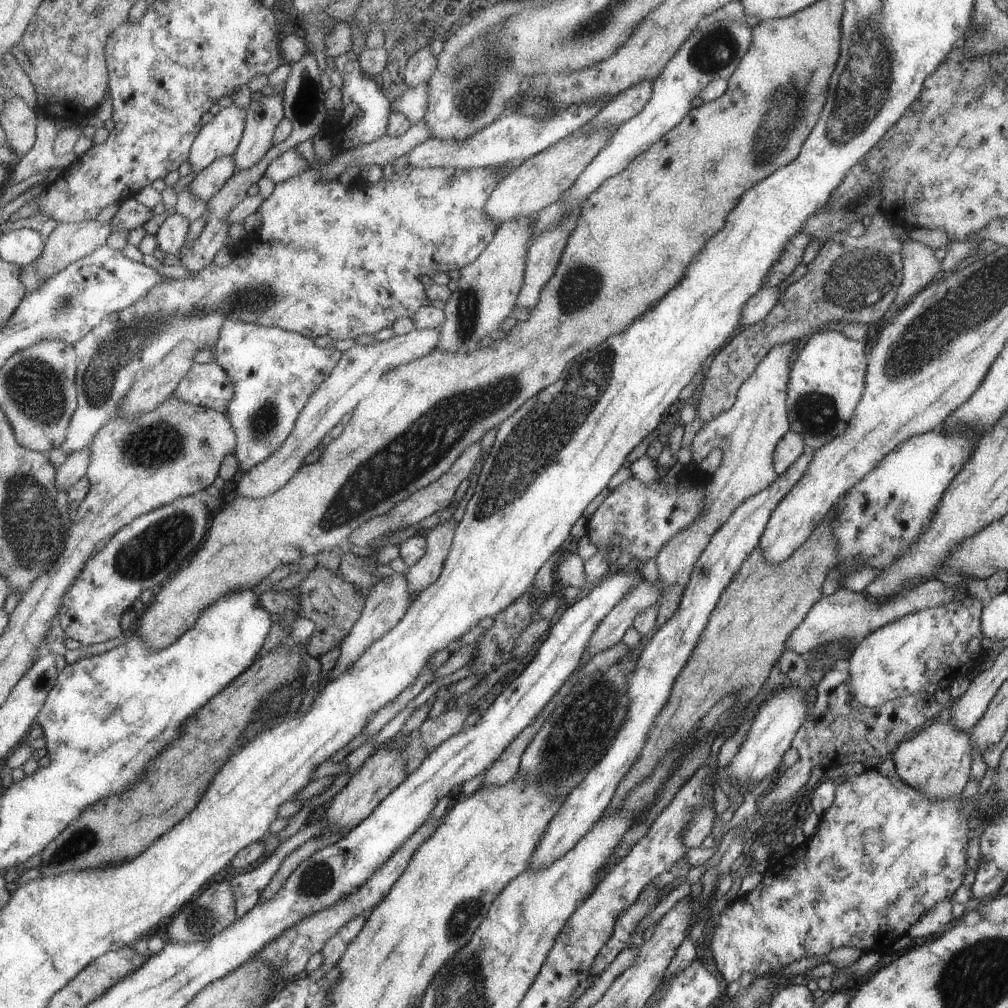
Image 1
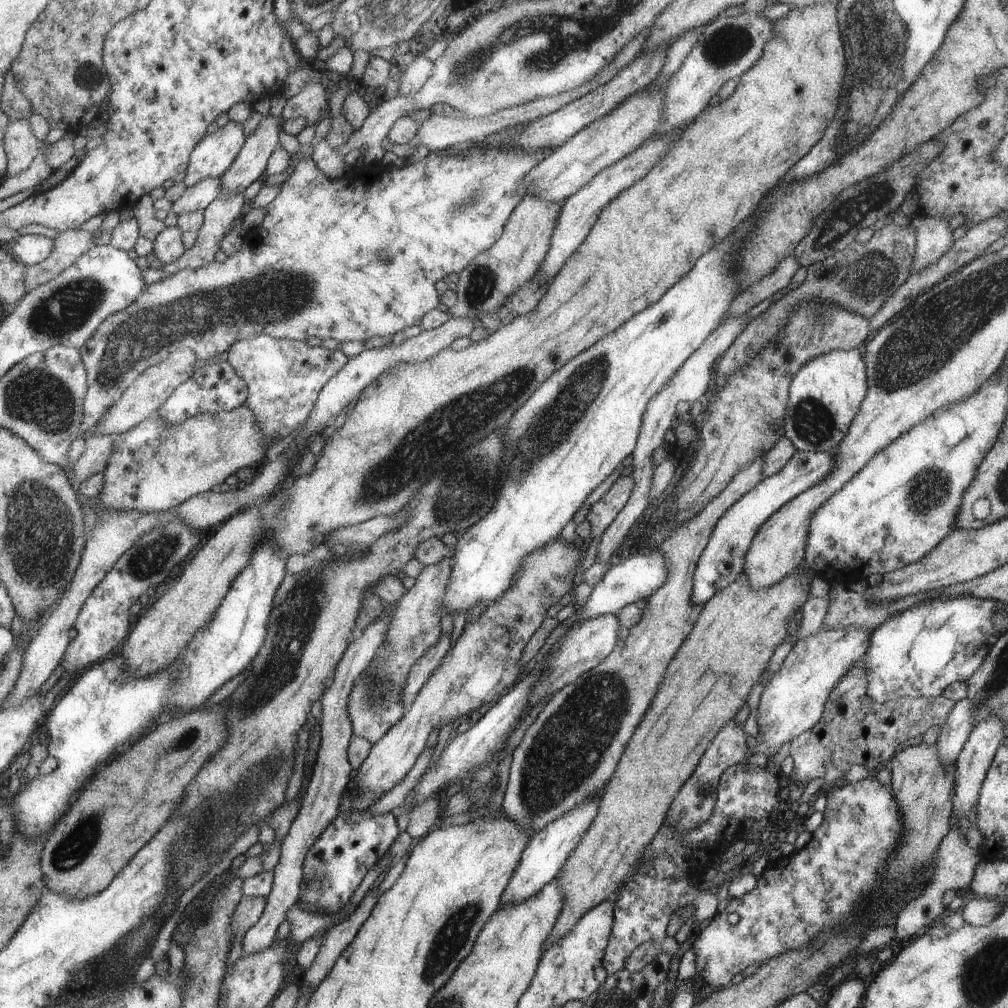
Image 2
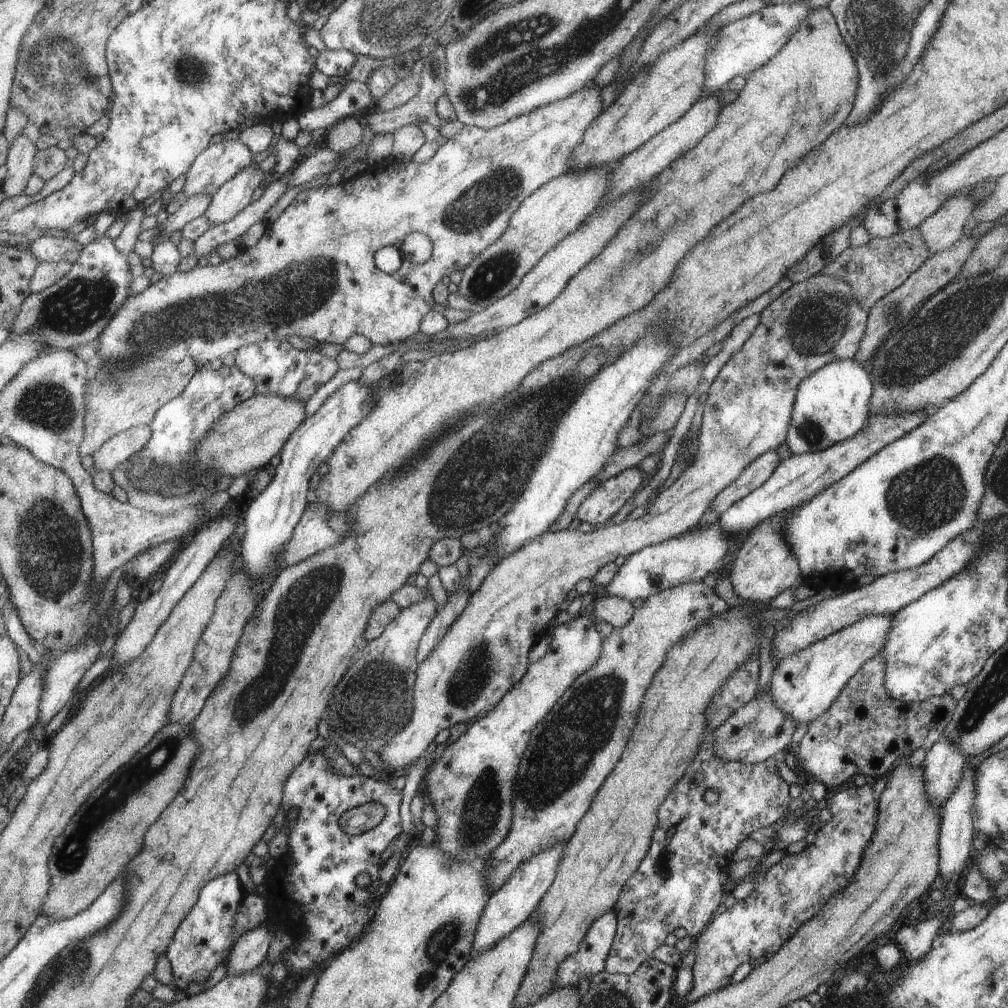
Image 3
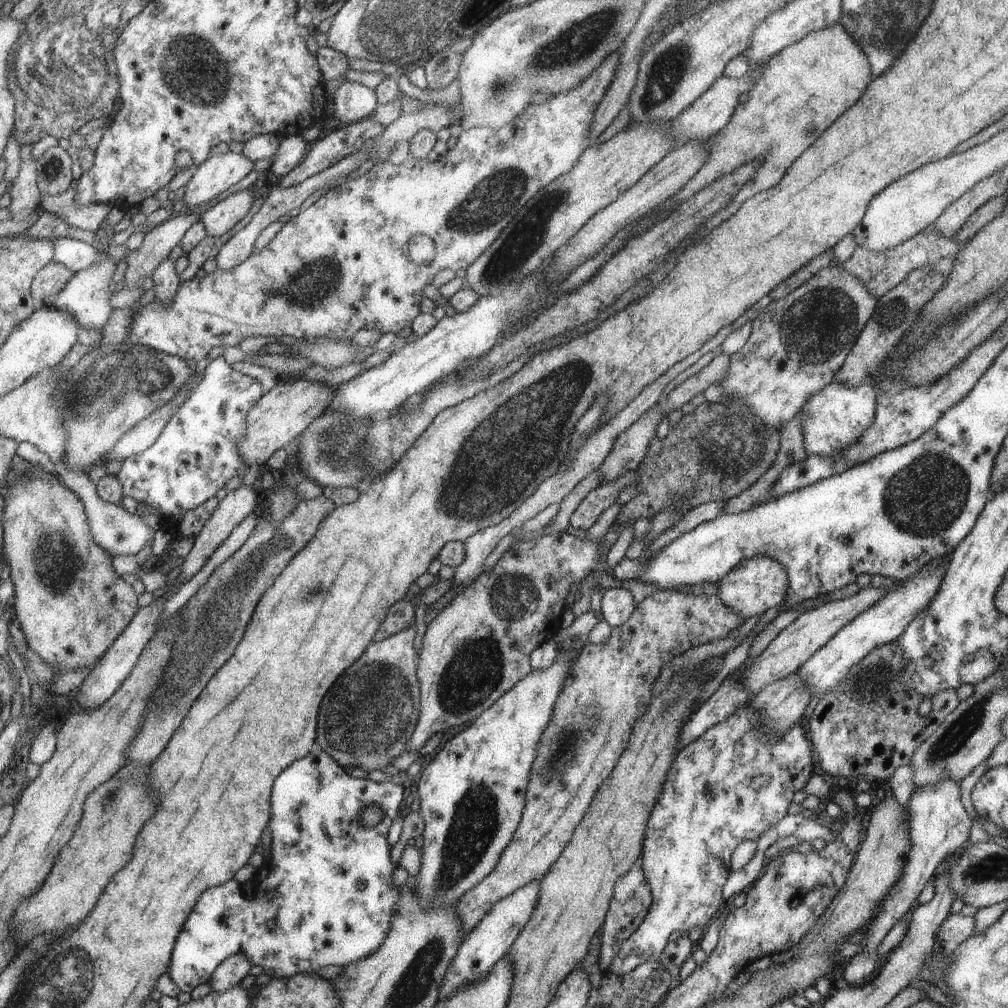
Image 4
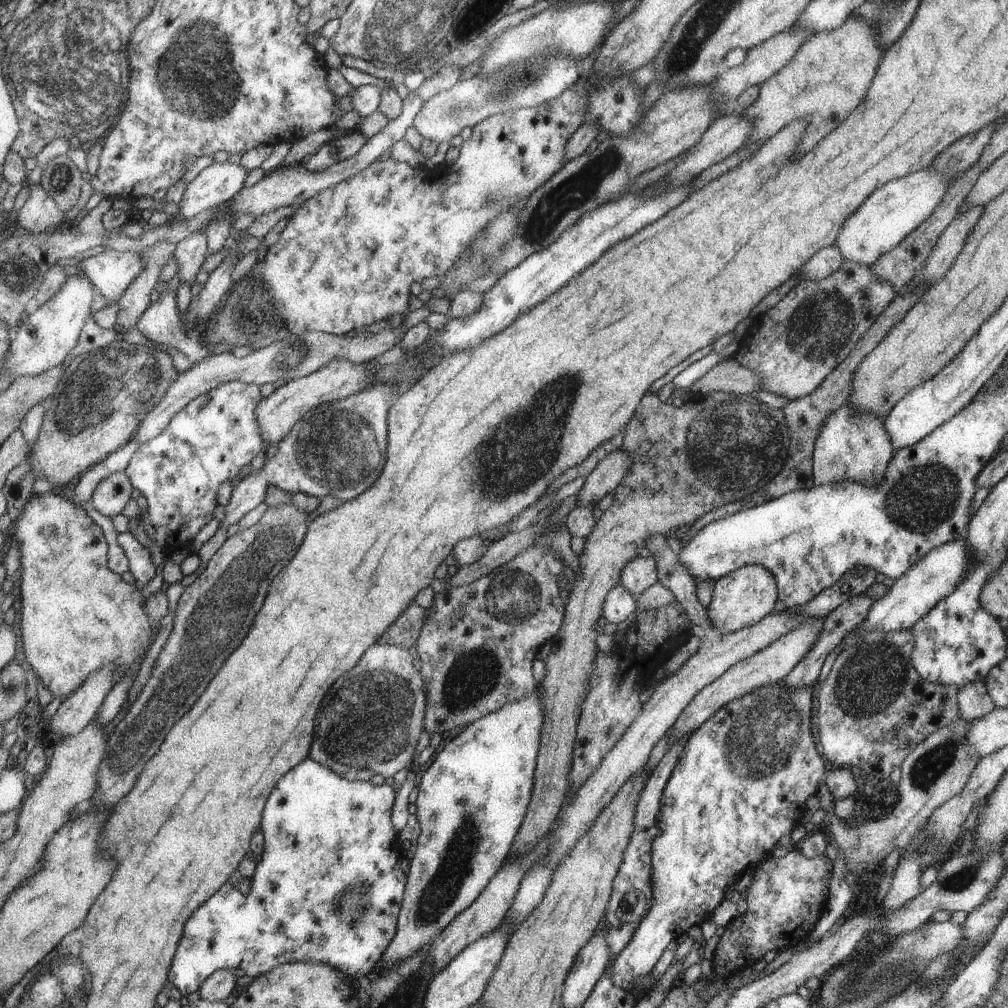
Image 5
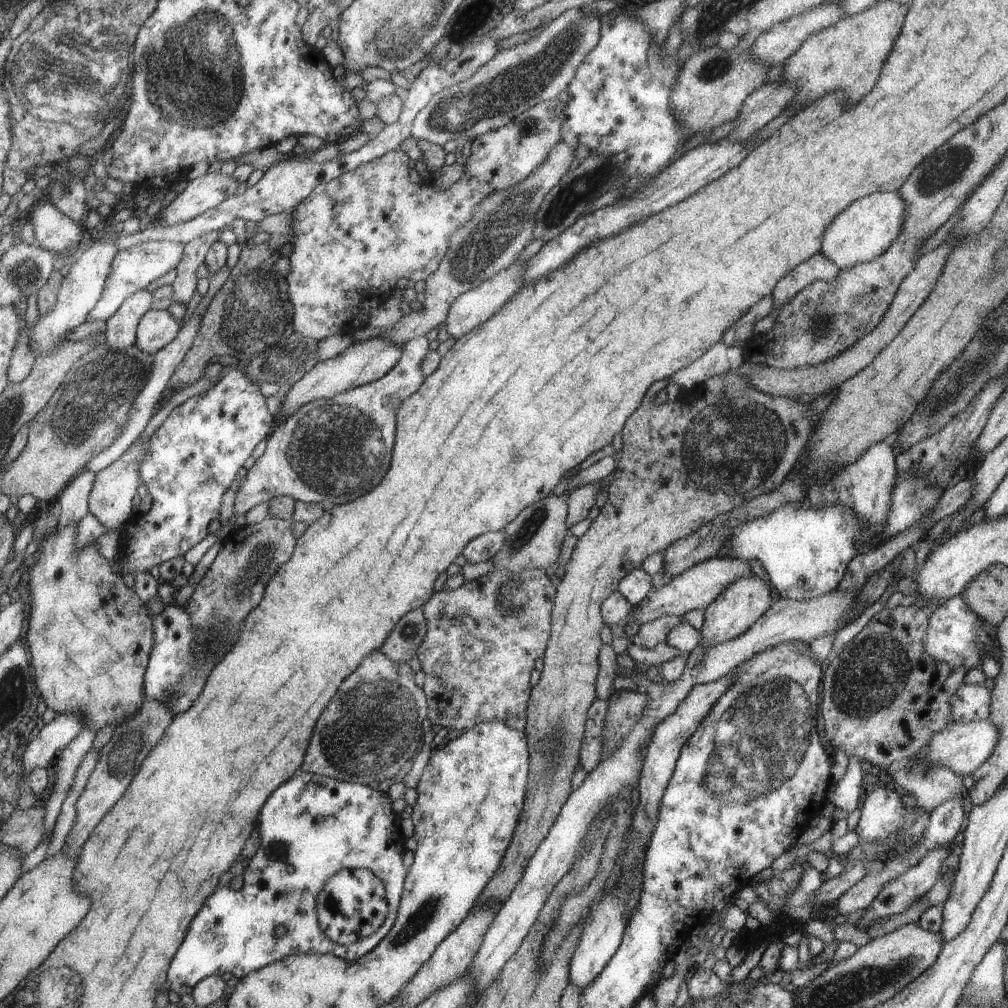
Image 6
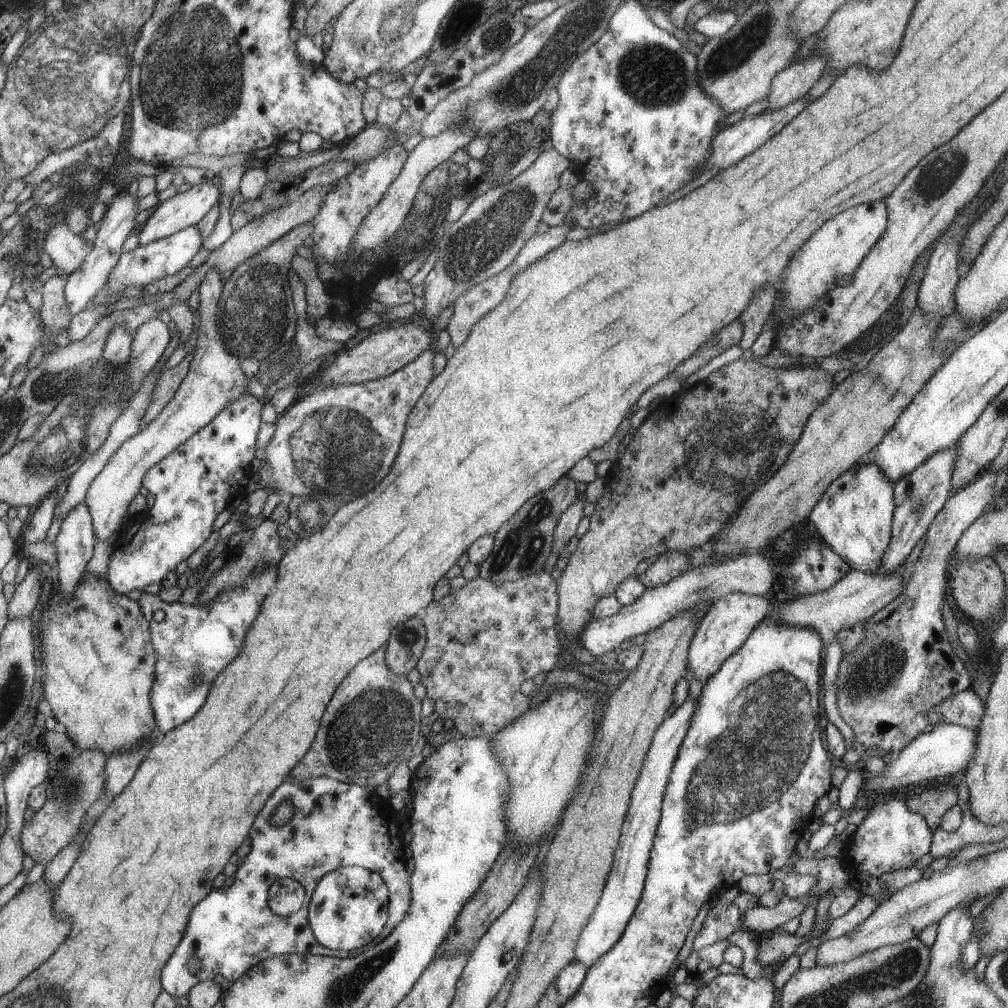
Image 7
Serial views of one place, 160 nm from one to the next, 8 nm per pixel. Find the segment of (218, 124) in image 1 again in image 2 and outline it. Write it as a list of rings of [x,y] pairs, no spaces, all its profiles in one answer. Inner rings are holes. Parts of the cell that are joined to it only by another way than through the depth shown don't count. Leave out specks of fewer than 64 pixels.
[[[234,121],[205,136],[196,146],[186,169],[183,182],[187,188],[208,177],[219,179],[238,158],[246,140],[243,126]]]

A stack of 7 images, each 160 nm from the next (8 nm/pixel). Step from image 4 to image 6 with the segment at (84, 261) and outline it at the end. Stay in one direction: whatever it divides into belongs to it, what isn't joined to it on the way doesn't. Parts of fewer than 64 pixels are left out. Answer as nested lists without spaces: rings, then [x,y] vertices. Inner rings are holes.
[[[150,241],[122,249],[115,256],[110,278],[106,282],[104,296],[96,303],[95,308],[90,314],[88,314],[86,323],[106,322],[129,296],[132,296],[136,291],[146,289],[150,282],[154,282],[156,278],[160,278],[166,272],[170,272],[172,268],[176,268],[182,260],[184,249],[184,243],[172,241]]]

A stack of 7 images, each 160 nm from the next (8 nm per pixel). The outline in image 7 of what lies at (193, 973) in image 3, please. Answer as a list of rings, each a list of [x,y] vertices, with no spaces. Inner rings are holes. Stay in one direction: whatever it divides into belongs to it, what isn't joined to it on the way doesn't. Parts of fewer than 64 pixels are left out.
[[[332,777],[288,780],[288,784],[282,784],[280,792],[268,800],[268,808],[260,812],[256,828],[252,828],[250,852],[239,861],[232,885],[215,890],[192,910],[184,936],[176,948],[176,956],[172,956],[172,960],[168,960],[168,968],[164,968],[164,990],[175,999],[186,996],[200,982],[212,981],[218,974],[228,982],[236,982],[260,960],[270,956],[296,952],[354,958],[383,941],[398,923],[403,922],[411,908],[410,874],[404,864],[406,838],[400,834],[402,820],[402,815],[390,805],[389,800],[382,799],[375,789],[368,792],[363,785],[343,783]],[[286,798],[294,804],[294,816],[282,827],[271,826],[268,814]],[[348,864],[362,866],[382,877],[389,890],[388,916],[384,930],[370,945],[348,953],[334,952],[314,940],[308,926],[308,902],[324,874]],[[280,878],[292,878],[306,888],[302,910],[288,918],[272,914],[266,904],[270,884]],[[193,958],[202,962],[202,968],[195,974],[187,967]]]

